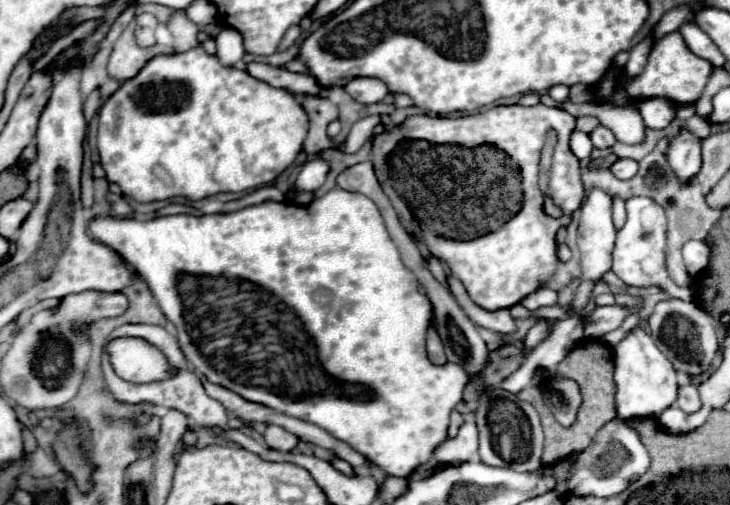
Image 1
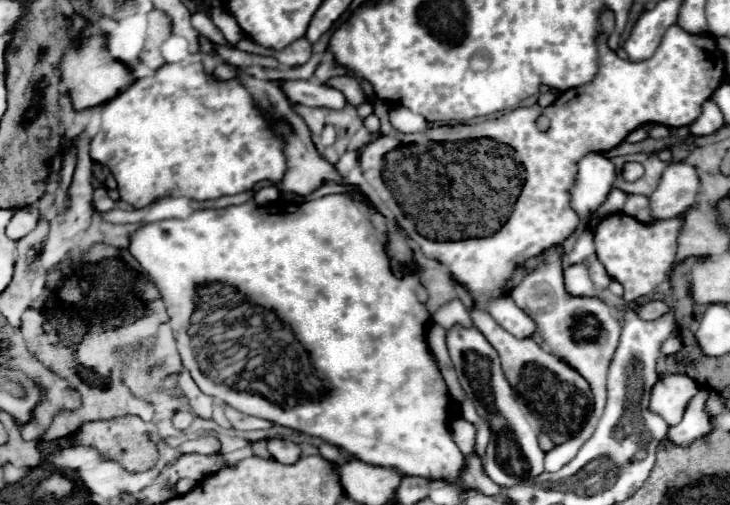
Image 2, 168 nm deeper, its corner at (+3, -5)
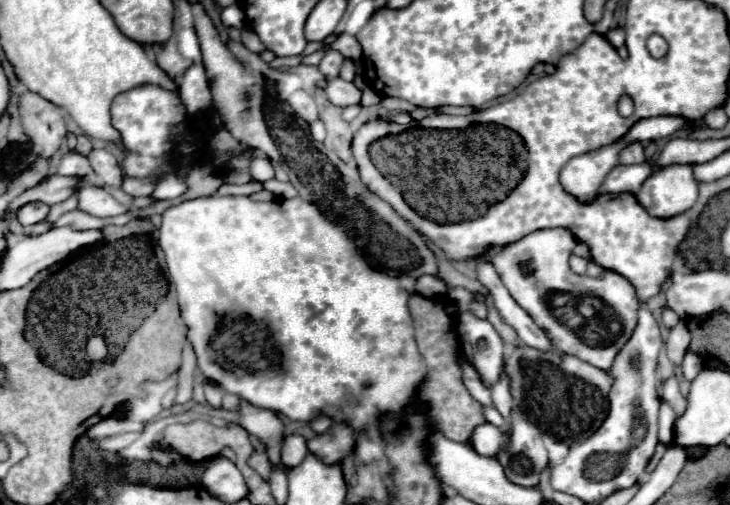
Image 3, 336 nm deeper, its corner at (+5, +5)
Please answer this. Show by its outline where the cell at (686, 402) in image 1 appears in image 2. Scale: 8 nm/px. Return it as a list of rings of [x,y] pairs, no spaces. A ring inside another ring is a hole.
[[[701,389],[687,405],[681,423],[677,423],[675,427],[669,429],[669,439],[677,445],[689,445],[699,437],[709,435],[711,431],[711,423],[709,423],[709,415],[703,409],[703,403],[707,399],[707,389]]]

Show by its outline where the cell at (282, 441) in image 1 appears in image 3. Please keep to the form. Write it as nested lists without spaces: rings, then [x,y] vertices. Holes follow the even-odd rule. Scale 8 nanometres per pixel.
[[[287,435],[285,443],[283,443],[283,451],[281,451],[281,465],[285,469],[291,469],[295,465],[299,465],[303,461],[303,457],[307,455],[307,441],[301,435]]]

